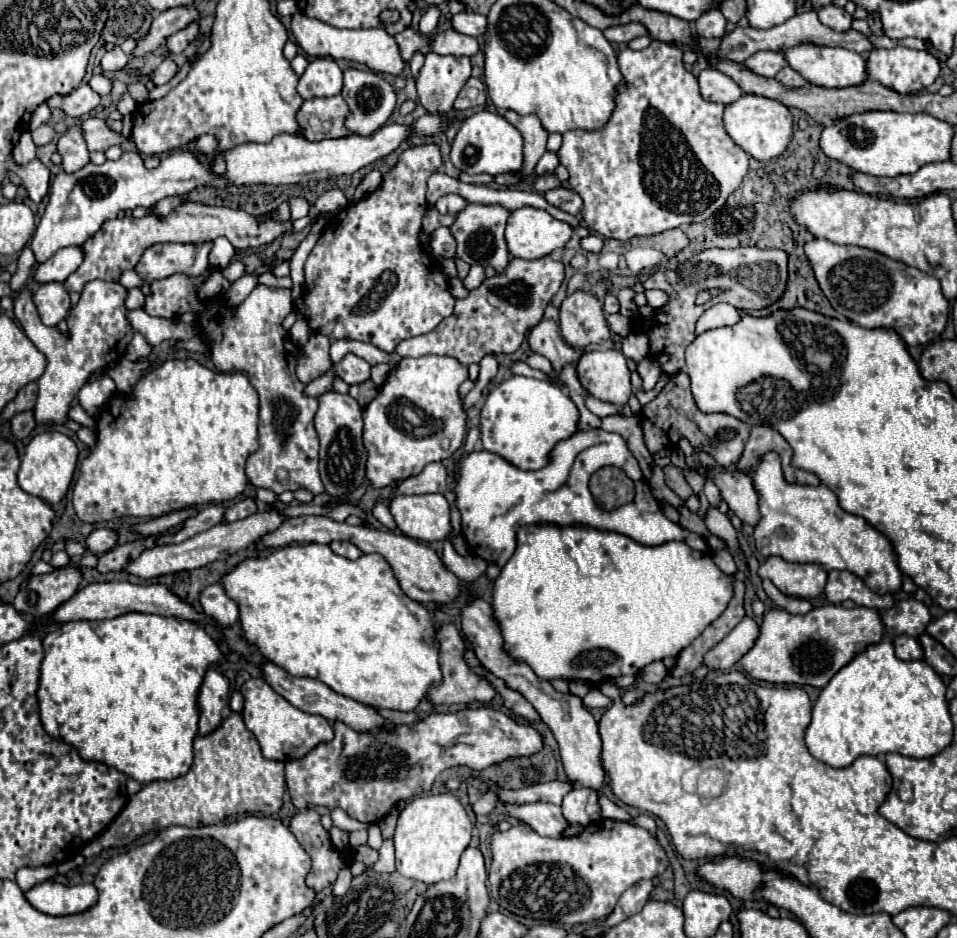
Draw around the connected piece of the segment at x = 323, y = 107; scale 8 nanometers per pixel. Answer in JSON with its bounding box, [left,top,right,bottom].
[297,96,349,140]

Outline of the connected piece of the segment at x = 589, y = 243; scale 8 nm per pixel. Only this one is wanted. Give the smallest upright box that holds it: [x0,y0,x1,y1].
[579,234,603,252]

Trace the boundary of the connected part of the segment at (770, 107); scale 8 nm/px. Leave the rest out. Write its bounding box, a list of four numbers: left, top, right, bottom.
[723,94,793,160]

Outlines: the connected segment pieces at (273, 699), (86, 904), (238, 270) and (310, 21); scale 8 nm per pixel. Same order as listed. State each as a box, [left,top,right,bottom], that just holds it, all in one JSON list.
[[241,680,333,762],[25,880,97,914],[222,260,245,283],[291,12,405,74]]

